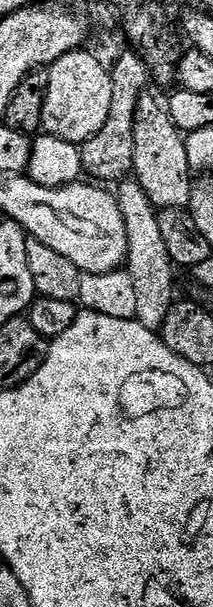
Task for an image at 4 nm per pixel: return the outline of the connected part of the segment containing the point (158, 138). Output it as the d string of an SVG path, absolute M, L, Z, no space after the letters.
M167 111L160 113L160 122L157 125L138 123L134 127L132 168L157 210L188 209L192 198L194 170L186 151L185 134L172 122Z

